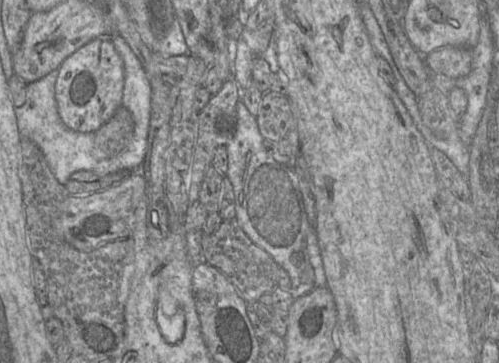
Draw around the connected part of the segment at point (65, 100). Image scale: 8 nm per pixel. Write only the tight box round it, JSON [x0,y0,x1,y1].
[55,37,124,133]

